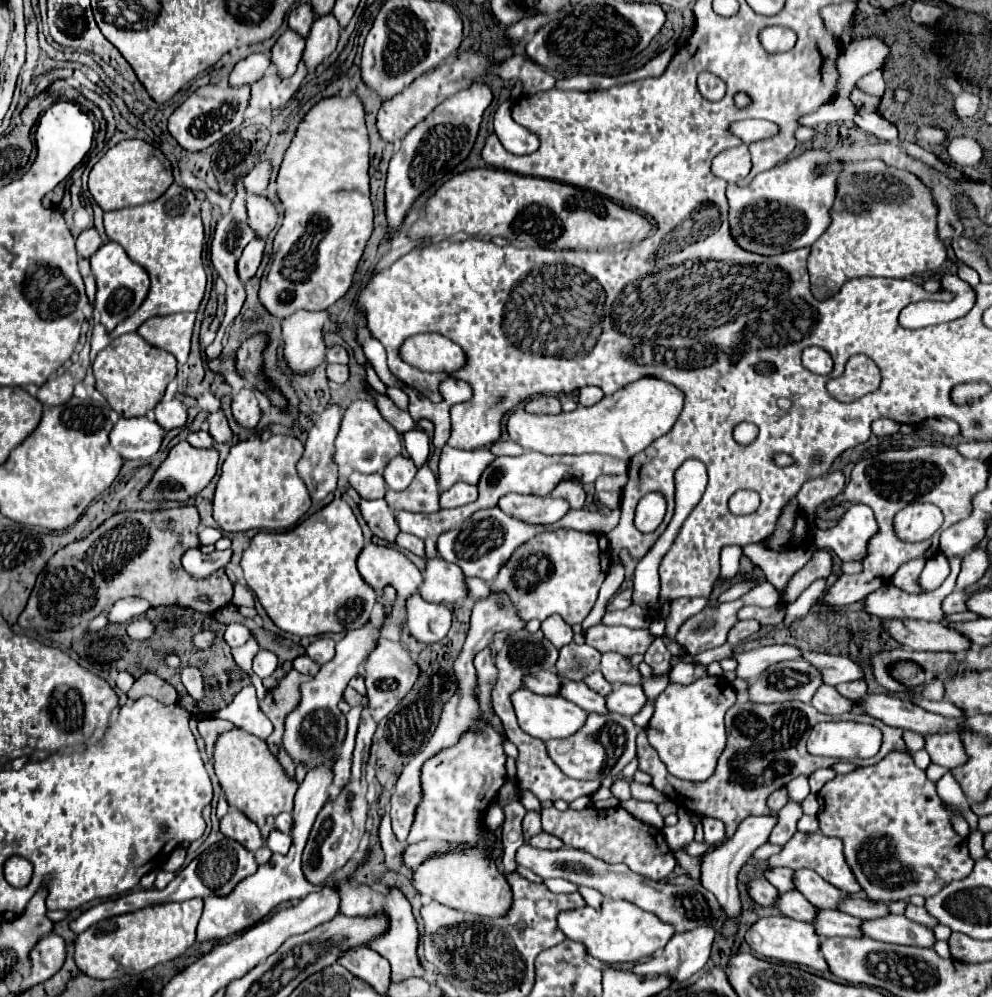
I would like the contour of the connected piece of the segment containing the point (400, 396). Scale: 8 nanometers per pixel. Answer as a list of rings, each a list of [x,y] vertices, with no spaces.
[[[387,388],[385,392],[387,392],[387,396],[389,396],[401,410],[407,410],[409,398],[407,398],[407,394],[405,394],[401,388]]]

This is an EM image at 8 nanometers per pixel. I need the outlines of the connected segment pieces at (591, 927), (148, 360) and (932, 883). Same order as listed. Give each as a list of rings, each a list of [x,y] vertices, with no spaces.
[[[607,900],[599,910],[591,906],[565,910],[559,914],[557,922],[569,940],[583,942],[587,946],[587,952],[605,964],[639,962],[641,958],[653,956],[657,950],[661,950],[675,934],[675,926],[661,922],[655,914],[643,912],[627,900]]]
[[[137,332],[123,334],[105,346],[95,362],[95,388],[105,396],[107,404],[123,418],[145,416],[163,398],[167,384],[177,376],[177,360],[173,354],[147,344]]]
[[[911,752],[887,754],[887,758],[875,766],[857,768],[847,776],[829,780],[817,794],[817,800],[821,804],[817,814],[821,834],[843,840],[847,864],[871,900],[895,902],[909,900],[913,894],[929,898],[943,890],[949,882],[969,876],[973,870],[973,858],[969,856],[967,842],[951,826],[951,810],[937,796],[935,784],[929,782],[925,772],[915,766]]]

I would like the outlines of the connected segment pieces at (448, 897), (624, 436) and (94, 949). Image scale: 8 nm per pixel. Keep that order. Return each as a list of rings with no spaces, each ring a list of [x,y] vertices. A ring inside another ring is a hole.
[[[481,840],[465,850],[435,856],[427,862],[423,862],[419,868],[415,868],[413,884],[421,894],[431,896],[439,904],[445,904],[449,908],[485,916],[485,918],[503,918],[511,904],[513,904],[513,892],[503,874],[499,874],[493,860],[487,858],[487,848],[491,844]]]
[[[641,378],[627,384],[609,398],[591,408],[577,408],[557,416],[533,416],[517,410],[507,420],[507,432],[513,442],[525,450],[541,454],[585,454],[597,452],[629,462],[637,452],[645,450],[653,440],[665,436],[675,424],[683,408],[683,392],[669,382],[657,378]]]
[[[193,898],[181,904],[157,904],[117,918],[107,918],[75,938],[75,962],[87,976],[101,980],[143,972],[185,954],[185,950],[195,942],[201,914],[203,900]]]

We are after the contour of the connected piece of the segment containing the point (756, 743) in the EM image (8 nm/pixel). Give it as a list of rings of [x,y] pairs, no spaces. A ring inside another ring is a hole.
[[[735,702],[725,714],[725,730],[727,730],[727,746],[717,760],[715,774],[705,782],[687,782],[671,776],[665,764],[659,760],[653,746],[647,742],[645,730],[637,734],[637,760],[639,770],[647,772],[653,780],[651,786],[665,794],[667,800],[677,806],[701,814],[717,818],[725,824],[725,836],[731,838],[747,816],[769,814],[765,800],[767,796],[785,786],[789,780],[801,774],[813,774],[817,768],[831,768],[837,760],[811,756],[805,750],[805,742],[809,738],[811,728],[817,722],[835,720],[817,712],[811,704],[803,702],[781,702],[781,704],[757,704],[757,702]],[[777,712],[779,712],[779,734],[777,734]]]

